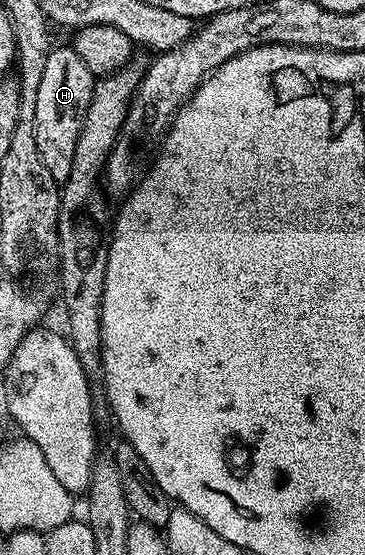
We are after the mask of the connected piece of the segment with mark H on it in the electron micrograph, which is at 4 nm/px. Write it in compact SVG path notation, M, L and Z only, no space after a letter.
M58 45L47 56L47 68L43 68L43 80L39 84L39 96L35 96L35 144L39 144L39 156L43 156L47 172L51 172L58 184L64 184L71 176L75 144L91 104L94 81L93 73L87 64L83 64L83 60L79 60L72 45Z

